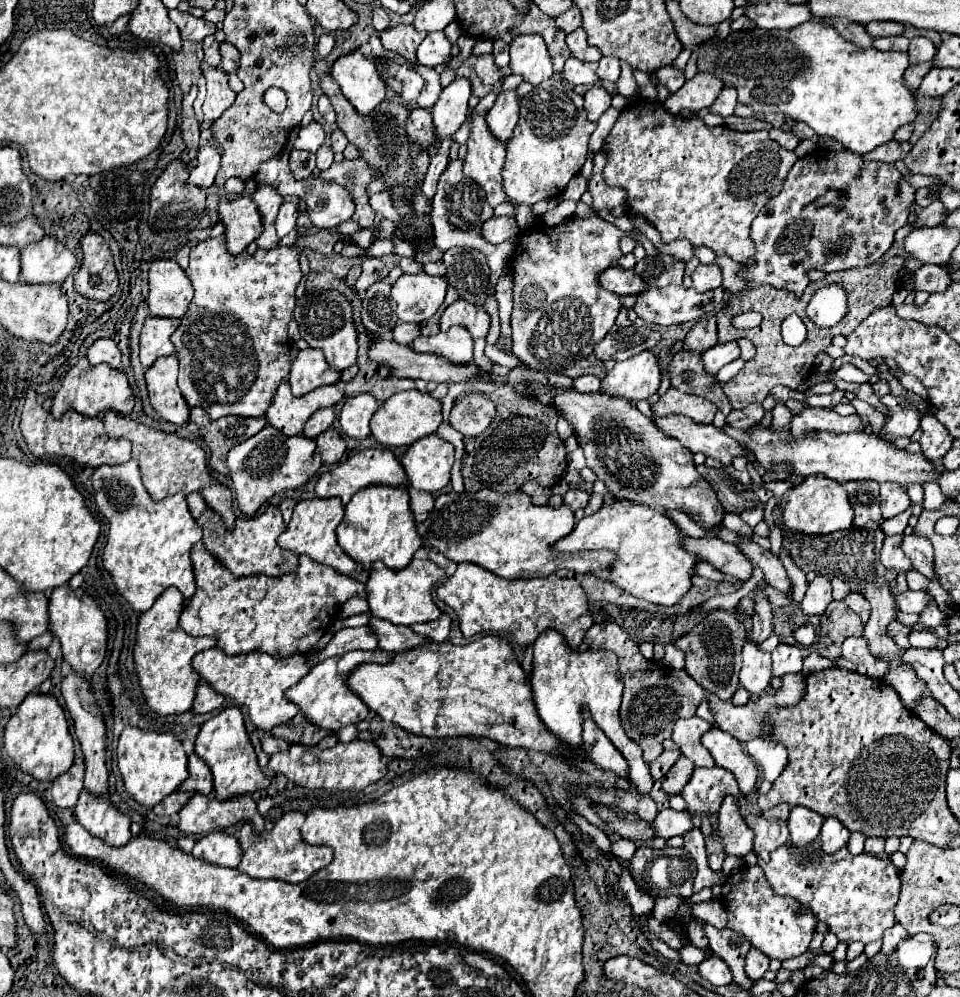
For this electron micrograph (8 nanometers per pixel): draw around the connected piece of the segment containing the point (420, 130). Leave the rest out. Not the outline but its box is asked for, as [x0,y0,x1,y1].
[406,109,436,151]

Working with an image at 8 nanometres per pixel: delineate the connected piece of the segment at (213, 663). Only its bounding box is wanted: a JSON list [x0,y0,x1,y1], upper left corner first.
[192,647,310,731]

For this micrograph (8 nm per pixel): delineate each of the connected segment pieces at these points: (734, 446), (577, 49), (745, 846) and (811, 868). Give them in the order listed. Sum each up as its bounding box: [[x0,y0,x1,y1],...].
[[652,413,748,465],[566,27,602,61],[718,797,754,857],[758,839,900,943]]

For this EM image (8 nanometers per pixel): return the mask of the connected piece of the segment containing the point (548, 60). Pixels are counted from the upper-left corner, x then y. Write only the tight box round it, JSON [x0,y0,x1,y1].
[510,35,554,85]

